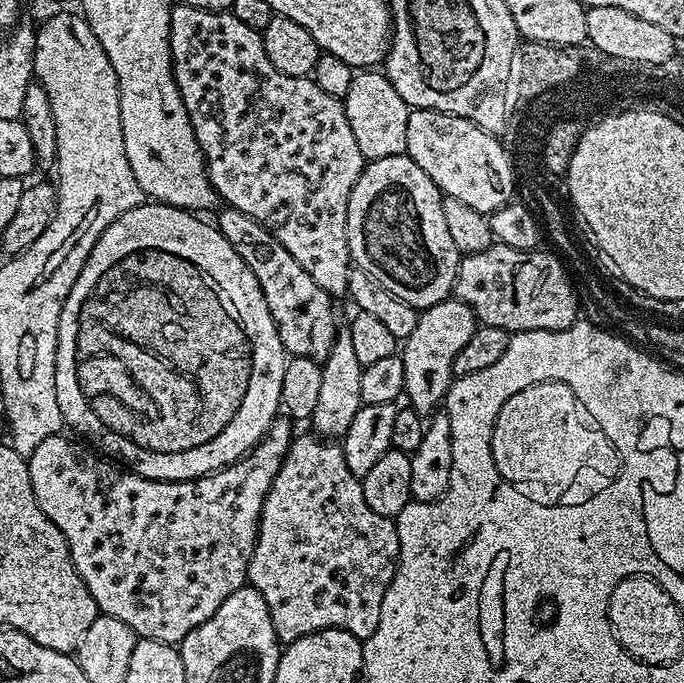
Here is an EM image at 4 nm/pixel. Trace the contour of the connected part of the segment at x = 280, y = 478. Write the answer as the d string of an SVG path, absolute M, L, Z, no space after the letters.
M315 434L307 435L297 435L293 439L286 458L266 494L266 502L262 506L262 514L260 515L260 529L256 535L254 554L248 563L247 583L256 588L258 594L262 594L262 598L266 598L266 606L270 610L270 622L274 622L274 634L281 645L290 645L298 638L323 628L341 628L354 634L363 642L370 638L370 634L374 634L374 630L378 630L378 618L382 618L382 598L386 598L386 590L396 573L396 563L400 561L400 543L398 542L396 521L391 516L374 514L374 510L370 510L370 506L366 502L366 494L362 494L361 477L350 474L350 466L346 466L344 449L339 443Z

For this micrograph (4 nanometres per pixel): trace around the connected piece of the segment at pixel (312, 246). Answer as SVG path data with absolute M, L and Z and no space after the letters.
M182 2L177 3L173 7L170 18L170 50L176 85L186 106L186 114L192 123L196 141L204 155L204 162L208 165L208 177L216 190L217 197L227 207L242 210L242 214L250 214L254 222L266 226L266 230L270 230L274 238L278 238L278 242L282 242L282 246L290 250L290 258L294 258L294 262L298 262L298 266L302 266L302 270L306 270L306 274L310 274L310 278L314 278L314 282L318 282L318 286L322 286L322 290L326 290L329 296L343 297L348 290L348 269L352 264L348 245L348 203L350 194L366 167L362 150L358 150L358 142L354 138L354 130L350 130L343 99L326 94L326 90L316 85L315 79L282 74L282 70L278 70L274 62L266 58L263 35L257 29L246 26L246 22L238 22L238 18L228 10L207 12L201 8L186 6Z

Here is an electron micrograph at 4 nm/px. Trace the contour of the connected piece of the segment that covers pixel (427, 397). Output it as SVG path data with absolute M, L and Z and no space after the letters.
M455 298L443 300L420 312L414 334L402 341L402 355L406 366L404 396L419 416L431 417L443 405L444 397L448 395L448 387L454 379L454 358L458 358L458 350L462 350L462 346L470 342L477 327L474 310L470 310L466 302Z

